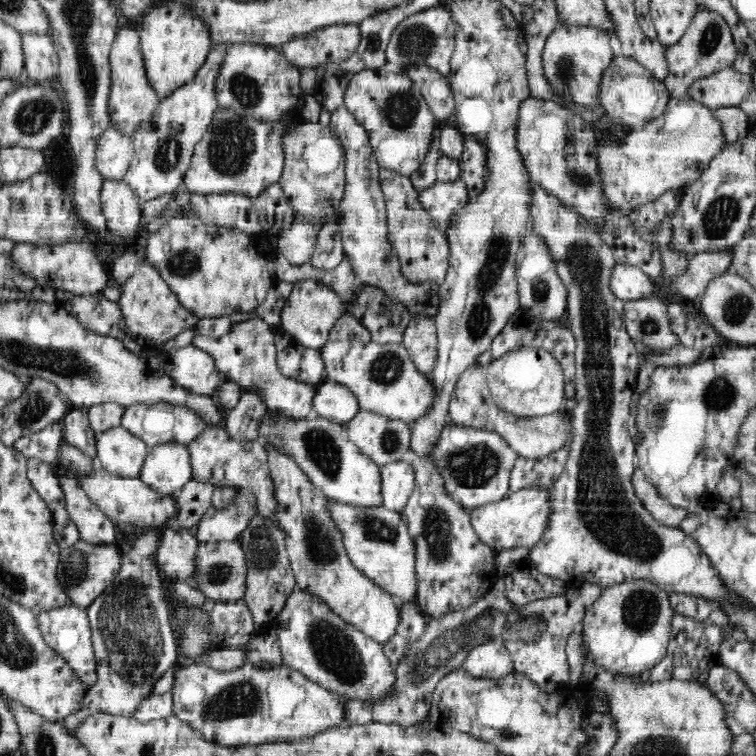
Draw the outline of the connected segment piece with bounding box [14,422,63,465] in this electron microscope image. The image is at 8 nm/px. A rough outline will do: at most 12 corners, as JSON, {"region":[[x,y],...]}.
{"region":[[60,422],[19,438],[14,446],[27,459],[55,465],[63,440]]}

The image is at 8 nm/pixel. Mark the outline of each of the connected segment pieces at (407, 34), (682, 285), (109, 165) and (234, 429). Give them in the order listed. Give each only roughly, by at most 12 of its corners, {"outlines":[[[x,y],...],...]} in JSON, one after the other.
{"outlines":[[[447,8],[410,14],[386,66],[426,65],[448,77],[455,24]],[[726,251],[691,255],[673,290],[696,302],[732,270]],[[112,124],[100,135],[95,165],[105,180],[123,180],[134,143]],[[241,392],[225,416],[225,432],[241,442],[260,440],[263,399]]]}

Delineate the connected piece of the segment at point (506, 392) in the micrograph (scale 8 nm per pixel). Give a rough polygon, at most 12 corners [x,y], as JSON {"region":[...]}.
{"region":[[520,346],[486,370],[494,402],[514,416],[565,409],[563,366]]}

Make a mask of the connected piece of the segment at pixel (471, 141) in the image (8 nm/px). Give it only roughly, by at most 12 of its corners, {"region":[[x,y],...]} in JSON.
{"region":[[464,133],[460,179],[475,197],[486,184],[488,149]]}

